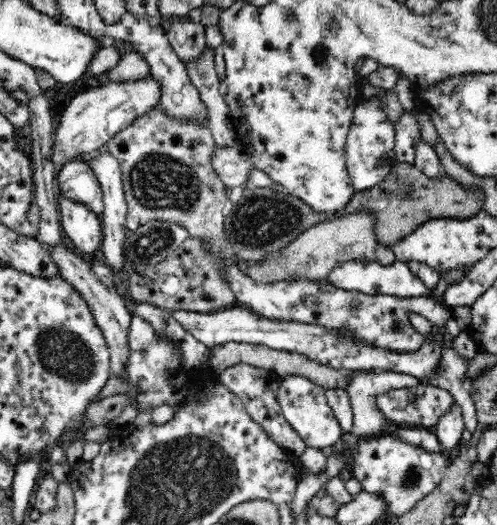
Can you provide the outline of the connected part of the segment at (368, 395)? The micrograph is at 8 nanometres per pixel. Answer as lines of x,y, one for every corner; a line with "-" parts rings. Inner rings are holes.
357,370
353,375
350,375
346,392
350,397
353,414
353,429
351,434
355,437
368,437
371,435
380,435
381,433
389,432
394,424
389,421
385,415
377,408
377,397
391,391
391,389
399,389
401,387
413,387
421,383
420,379
407,375
405,373
394,373
393,371
371,371

